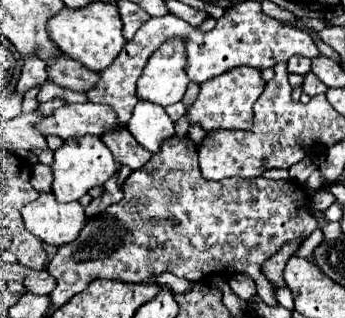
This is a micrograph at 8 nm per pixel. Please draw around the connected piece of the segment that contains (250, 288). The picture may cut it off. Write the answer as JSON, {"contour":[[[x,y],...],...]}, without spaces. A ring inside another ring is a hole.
{"contour":[[[245,274],[232,276],[229,279],[229,285],[235,294],[246,301],[257,293],[255,282]]]}

